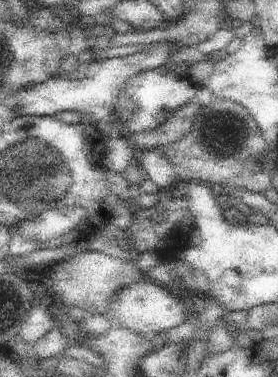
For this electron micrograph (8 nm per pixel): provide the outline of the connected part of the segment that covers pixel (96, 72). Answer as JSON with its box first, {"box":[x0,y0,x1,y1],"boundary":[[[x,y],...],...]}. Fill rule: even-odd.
{"box":[16,42,183,138],"boundary":[[[171,42],[154,43],[130,56],[113,56],[97,61],[89,71],[88,76],[83,80],[74,80],[62,73],[51,76],[43,83],[29,84],[16,95],[18,97],[18,115],[54,116],[56,113],[71,110],[80,114],[90,113],[98,122],[98,130],[107,138],[111,132],[115,131],[114,126],[111,125],[111,117],[119,88],[139,72],[165,65],[170,61],[171,52],[181,46],[183,45],[180,42],[174,42],[173,44]]]}

